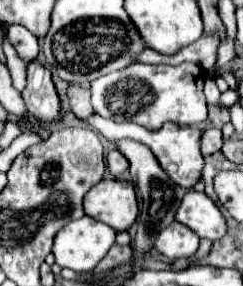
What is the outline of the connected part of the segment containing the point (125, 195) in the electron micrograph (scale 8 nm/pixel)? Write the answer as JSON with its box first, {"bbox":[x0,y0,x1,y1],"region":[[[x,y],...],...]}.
{"bbox":[84,179,138,231],"region":[[[102,179],[98,185],[94,185],[86,193],[84,213],[88,217],[94,217],[96,221],[102,221],[102,223],[110,225],[114,231],[126,231],[138,215],[138,201],[136,201],[134,185],[128,183],[128,181],[120,181],[120,179]]]}

